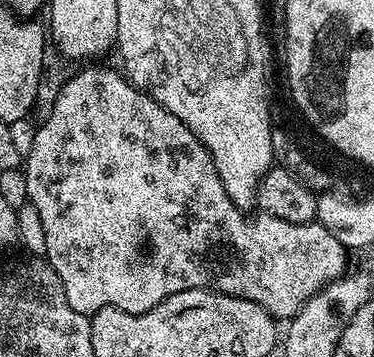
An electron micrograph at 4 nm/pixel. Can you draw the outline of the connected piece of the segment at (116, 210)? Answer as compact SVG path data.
M92 67L81 68L84 69L81 73L76 73L73 77L71 74L65 80L49 117L39 122L34 135L34 147L30 147L30 155L22 161L28 199L42 218L42 228L46 234L44 257L58 275L58 279L62 279L64 294L74 311L91 315L106 307L114 307L127 313L145 313L170 295L178 295L178 291L212 289L216 293L245 297L248 301L258 303L258 307L265 309L274 319L291 319L319 289L344 276L349 268L349 250L345 249L342 243L338 243L338 239L334 239L334 235L330 235L326 227L318 223L286 223L286 219L274 219L274 215L261 212L257 212L256 217L248 217L252 215L240 209L226 195L226 189L222 187L222 179L218 179L207 147L196 138L194 131L190 131L190 127L186 127L186 123L182 123L182 119L178 119L178 115L170 115L166 107L162 107L154 98L136 88L123 72L88 68Z

